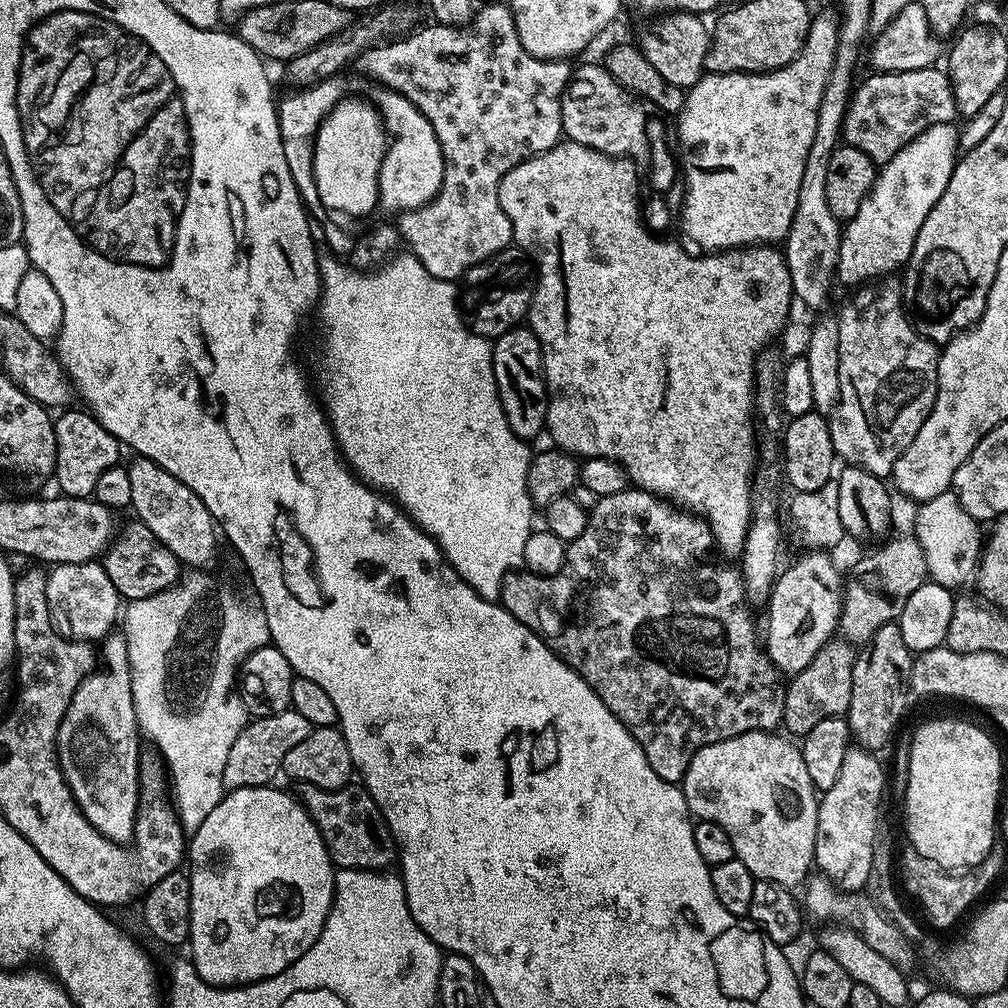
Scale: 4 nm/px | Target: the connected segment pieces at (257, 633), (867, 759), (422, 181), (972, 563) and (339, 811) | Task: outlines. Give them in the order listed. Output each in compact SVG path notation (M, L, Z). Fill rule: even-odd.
M188 570L181 575L172 587L154 594L150 598L133 600L122 612L122 634L128 639L130 650L130 678L132 679L132 693L134 694L134 710L136 721L140 723L140 731L145 737L152 739L151 747L158 753L170 781L170 799L175 807L180 824L185 833L191 834L206 822L206 814L218 806L218 802L226 795L222 770L226 770L226 758L230 755L230 746L234 746L234 738L244 729L250 719L250 713L244 707L237 688L238 673L244 659L254 650L269 647L272 635L266 622L266 614L255 603L244 605L228 588L220 588L220 584L204 570Z
M859 746L849 747L834 786L818 800L818 834L814 864L841 892L858 892L872 879L874 846L880 824L880 799L884 796L884 768L879 755Z
M383 86L375 89L374 103L380 110L384 120L384 130L388 133L388 148L382 158L380 167L380 199L381 209L399 217L402 212L413 212L415 208L426 206L442 186L444 177L444 159L438 146L438 138L434 134L434 126L428 119L402 94Z
M951 490L938 494L937 498L923 501L917 508L919 510L912 532L922 546L929 579L953 590L959 589L958 586L967 581L969 583L979 565L984 544L979 521L962 508L956 493Z
M300 784L298 799L324 835L324 844L337 869L361 868L371 872L391 869L388 867L397 863L398 849L390 826L367 790L362 786L352 787L326 790L313 784Z

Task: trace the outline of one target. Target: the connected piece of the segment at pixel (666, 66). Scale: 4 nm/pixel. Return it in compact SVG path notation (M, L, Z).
M670 12L657 15L640 32L638 47L646 62L674 86L690 89L705 75L706 54L712 41L709 25L703 24L701 17L694 12Z

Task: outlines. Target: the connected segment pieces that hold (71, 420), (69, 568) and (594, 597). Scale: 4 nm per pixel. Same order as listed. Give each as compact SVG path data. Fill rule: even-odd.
M64 410L55 417L56 426L56 470L54 481L66 496L92 496L98 477L110 470L110 466L121 463L122 445L97 422L91 411L72 412Z
M91 560L90 562L74 562L73 564L58 564L48 572L46 582L46 602L50 610L52 625L61 636L74 640L89 642L103 641L104 637L117 627L118 617L122 612L122 597L114 582L110 582L110 574L106 574L103 563Z
M635 486L625 487L624 491L618 494L599 497L595 503L596 505L591 505L588 513L586 530L582 530L582 534L578 534L578 538L567 541L566 558L562 562L562 570L558 570L558 574L554 574L553 576L539 576L527 570L517 570L508 573L502 582L499 603L503 604L506 611L510 614L514 614L514 618L518 618L518 622L525 624L534 634L538 634L538 638L542 638L544 645L550 650L554 650L565 660L566 663L596 691L598 698L602 698L602 702L606 702L606 706L619 718L622 726L626 726L626 730L630 730L630 734L640 743L642 746L642 754L646 754L646 762L650 762L650 766L654 766L654 774L658 774L658 778L680 782L683 781L684 775L686 774L690 758L702 746L710 746L710 742L722 742L726 738L734 738L747 732L770 732L779 729L784 719L784 689L786 684L782 679L781 673L777 672L776 668L770 662L767 651L762 647L761 637L760 640L756 637L756 628L752 625L751 620L753 609L750 607L744 595L744 578L740 575L739 567L732 566L732 568L727 568L724 564L716 564L715 558L712 557L712 552L714 553L712 531L703 516L697 516L687 510L677 510L669 501L661 500L660 497L655 496L653 492L645 492L644 489Z

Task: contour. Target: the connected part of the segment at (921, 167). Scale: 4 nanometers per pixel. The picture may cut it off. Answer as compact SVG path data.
M955 123L935 124L914 138L894 158L877 171L876 181L866 194L858 214L843 225L835 279L851 286L863 286L907 264L918 230L926 222L926 214L934 210L934 202L942 198L946 182L958 159L959 133Z

